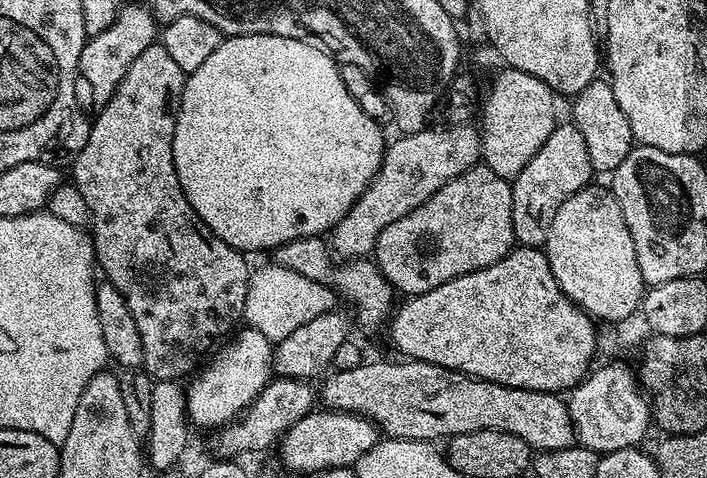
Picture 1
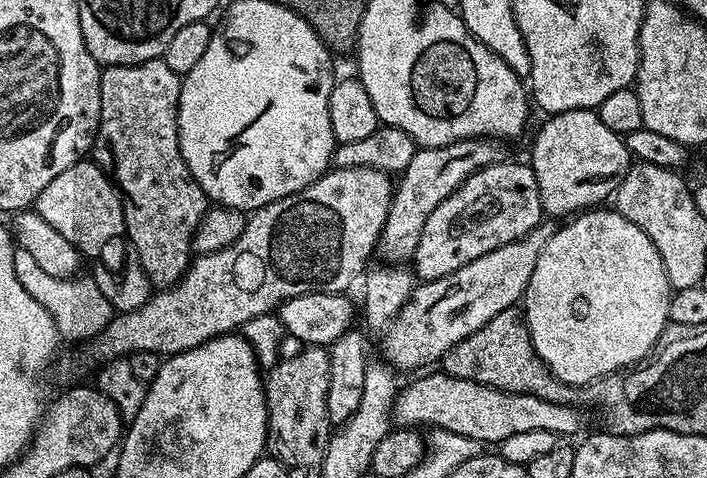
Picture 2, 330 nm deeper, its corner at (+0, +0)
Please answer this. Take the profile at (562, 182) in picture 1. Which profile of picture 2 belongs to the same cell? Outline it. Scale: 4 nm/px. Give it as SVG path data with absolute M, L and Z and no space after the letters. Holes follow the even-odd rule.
M591 108L557 112L545 120L548 121L537 130L532 140L530 159L544 216L568 218L603 205L600 203L615 193L634 163L634 158L624 145L624 137L607 128L599 111Z

